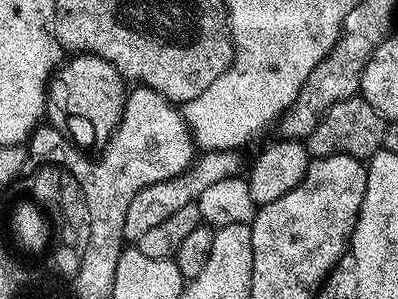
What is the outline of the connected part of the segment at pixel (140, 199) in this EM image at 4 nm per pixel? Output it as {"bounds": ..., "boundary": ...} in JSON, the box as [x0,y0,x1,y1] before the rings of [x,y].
{"bounds":[124,149,239,242],"boundary":[[[212,149],[202,156],[197,164],[187,169],[185,173],[167,181],[152,183],[152,187],[144,187],[144,191],[140,191],[132,198],[132,203],[128,207],[128,215],[124,215],[124,238],[127,242],[138,242],[147,231],[159,223],[164,223],[164,219],[170,218],[174,212],[197,203],[200,194],[208,187],[220,183],[220,179],[239,176],[238,161],[234,158],[237,156],[233,152],[225,149]]]}

